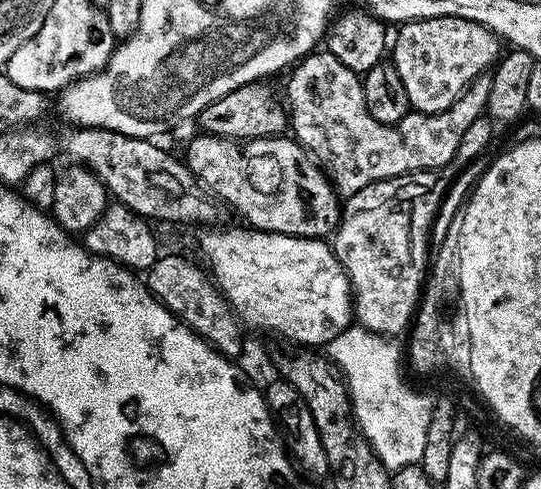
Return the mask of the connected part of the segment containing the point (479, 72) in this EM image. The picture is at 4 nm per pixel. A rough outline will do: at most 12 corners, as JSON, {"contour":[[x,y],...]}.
{"contour":[[466,18],[399,25],[390,62],[417,112],[449,108],[502,55]]}

